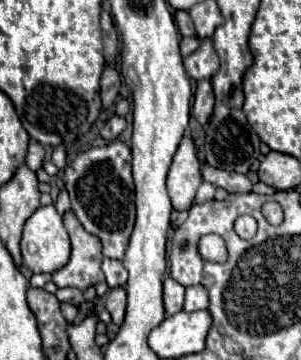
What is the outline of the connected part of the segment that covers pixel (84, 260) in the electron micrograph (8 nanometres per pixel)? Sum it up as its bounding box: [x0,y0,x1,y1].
[53,210,103,288]

